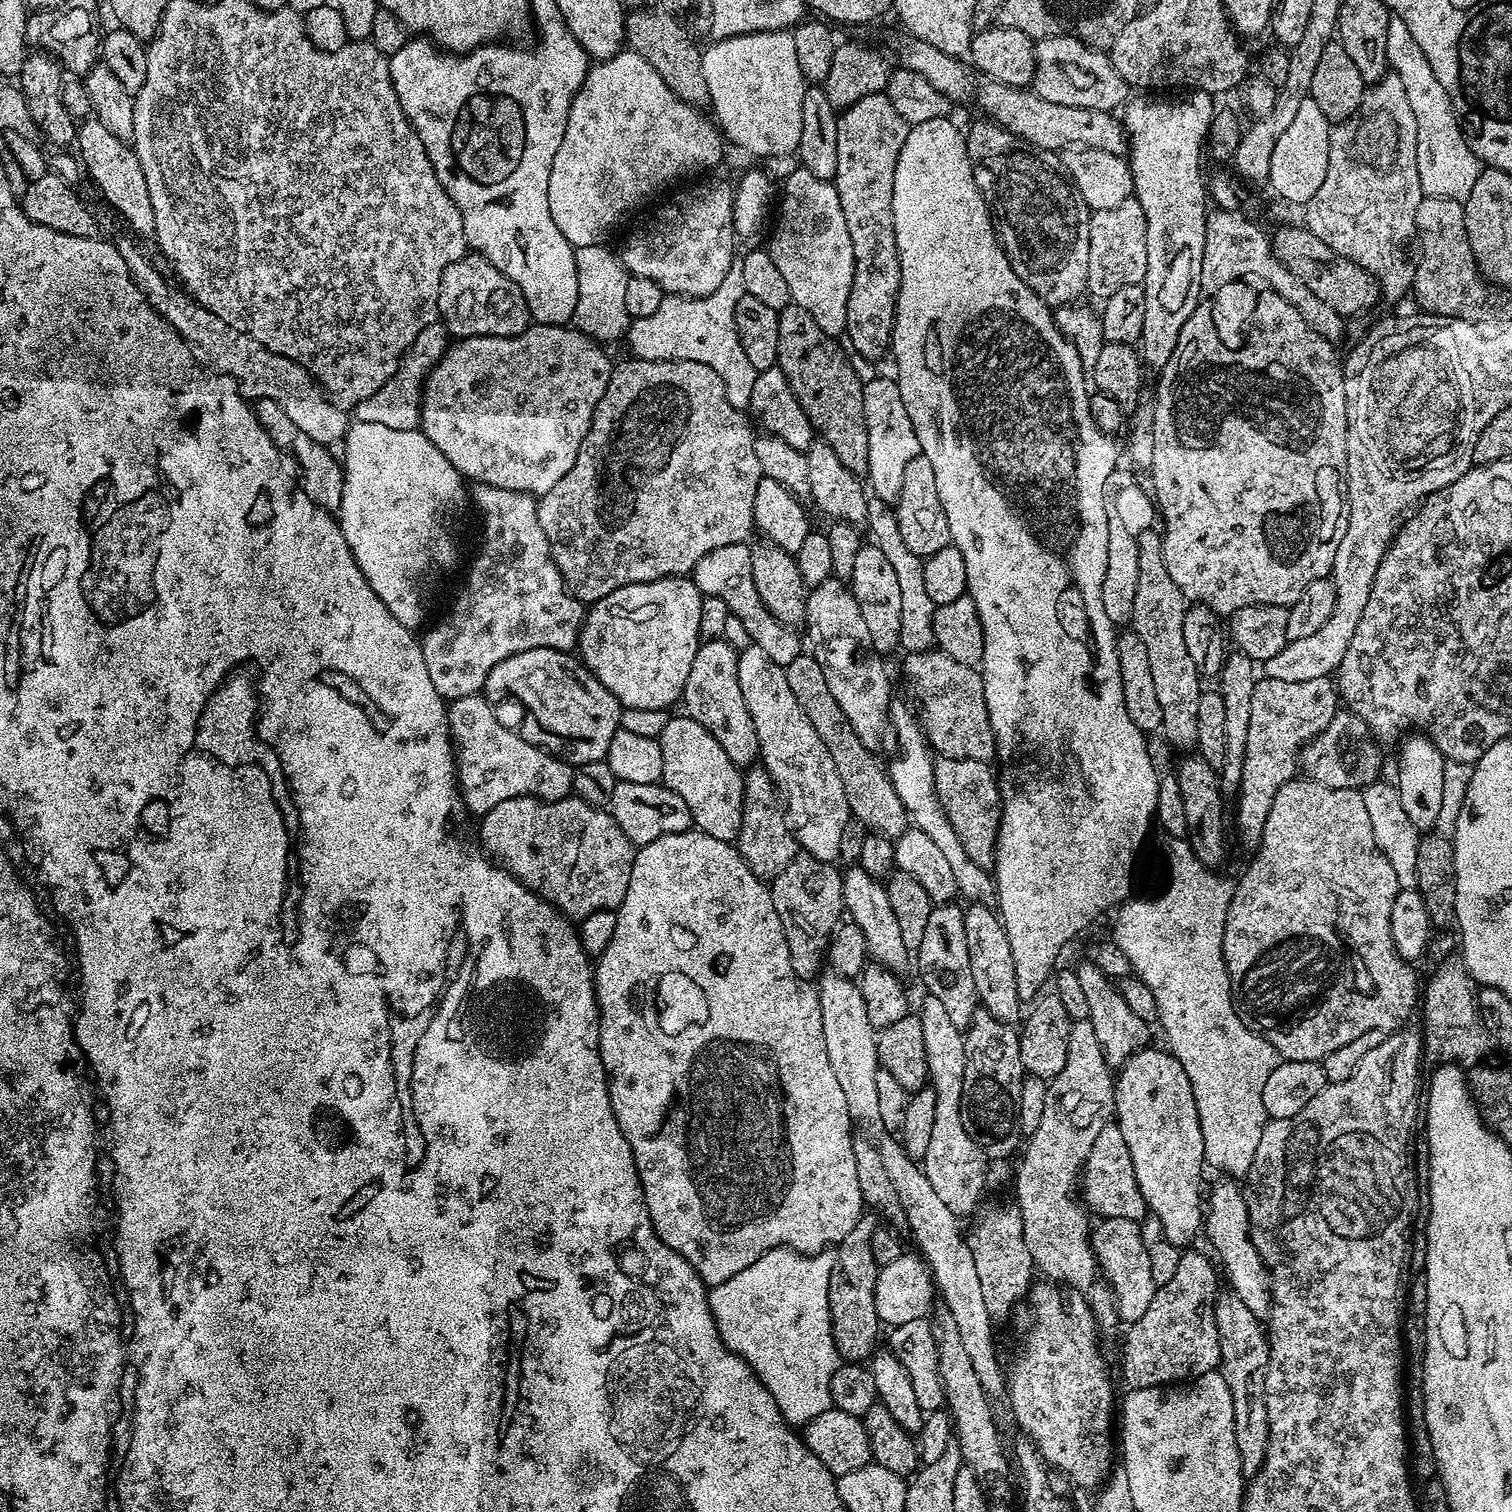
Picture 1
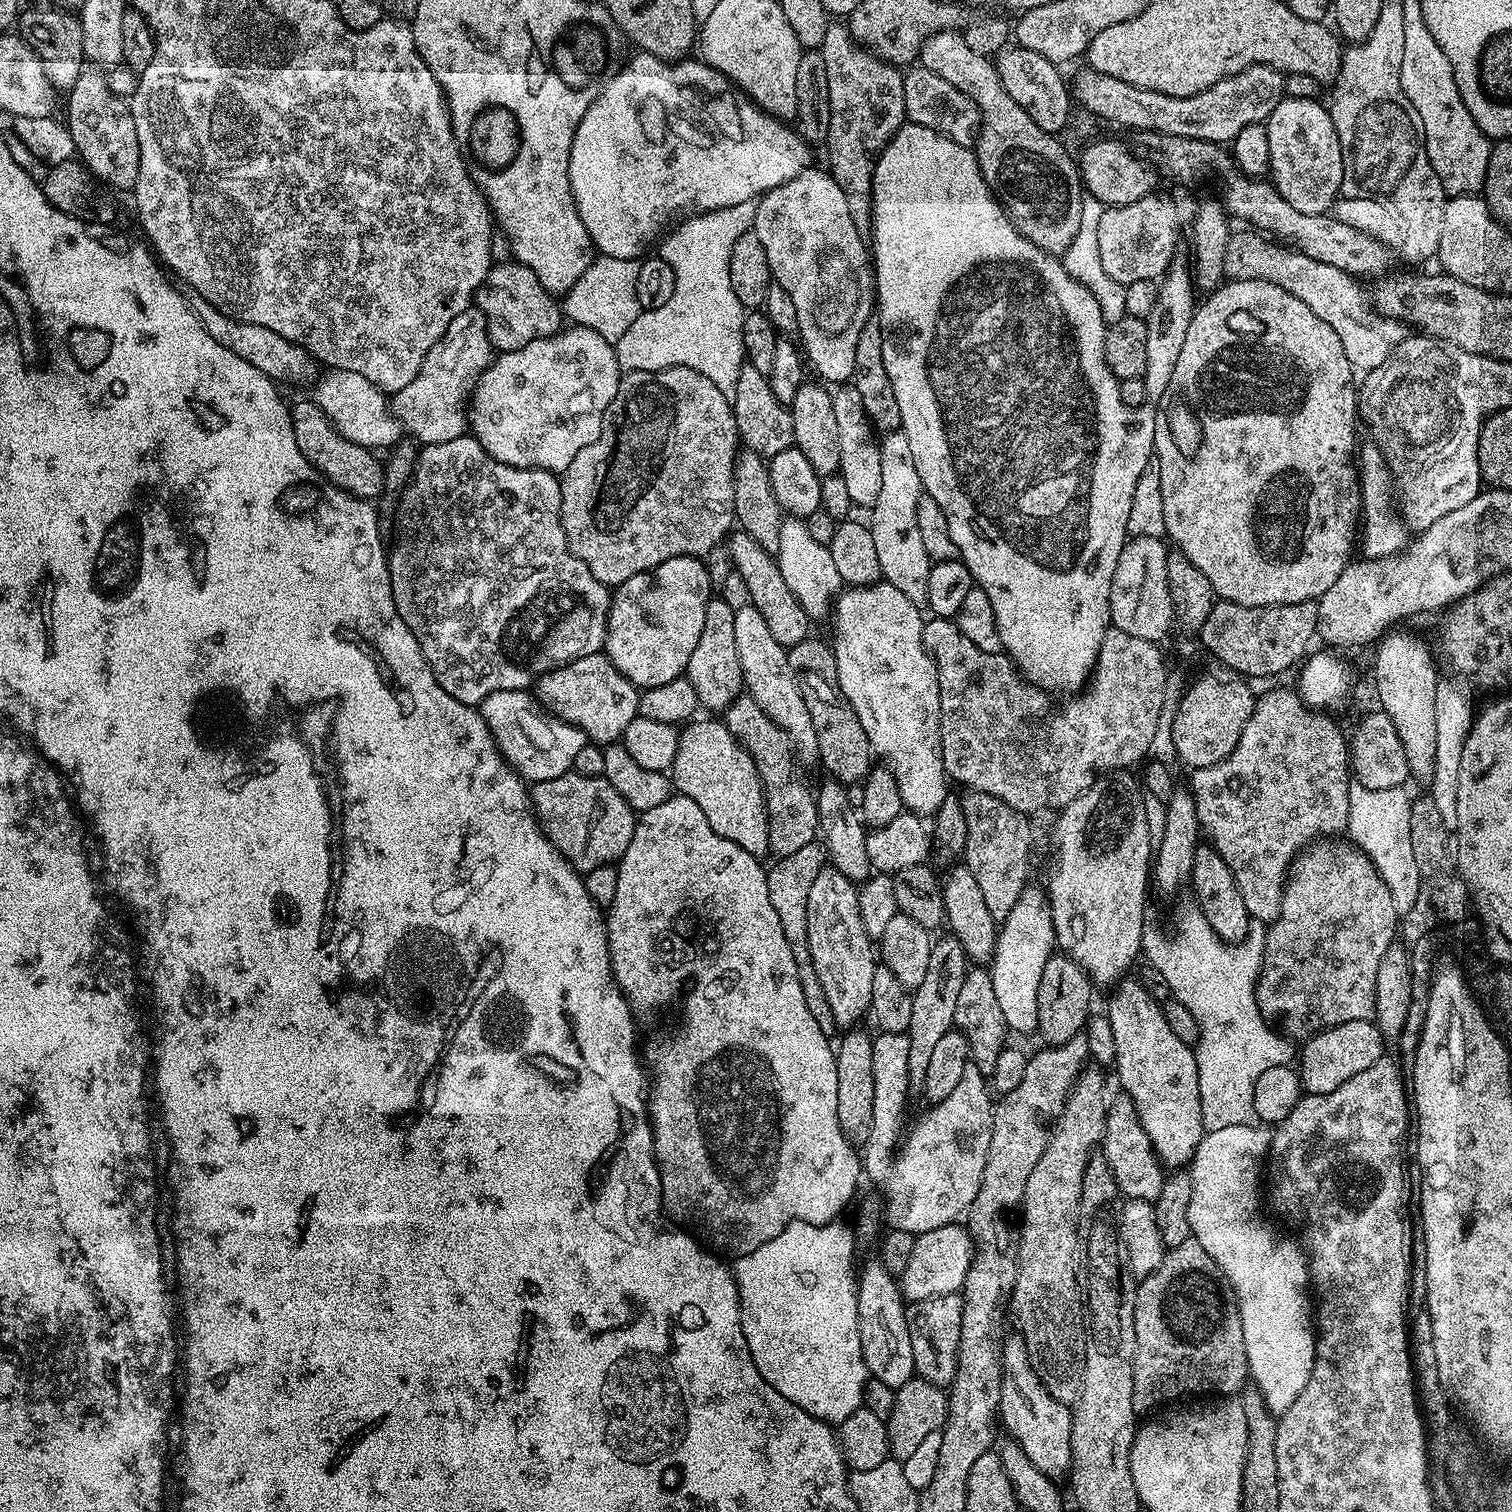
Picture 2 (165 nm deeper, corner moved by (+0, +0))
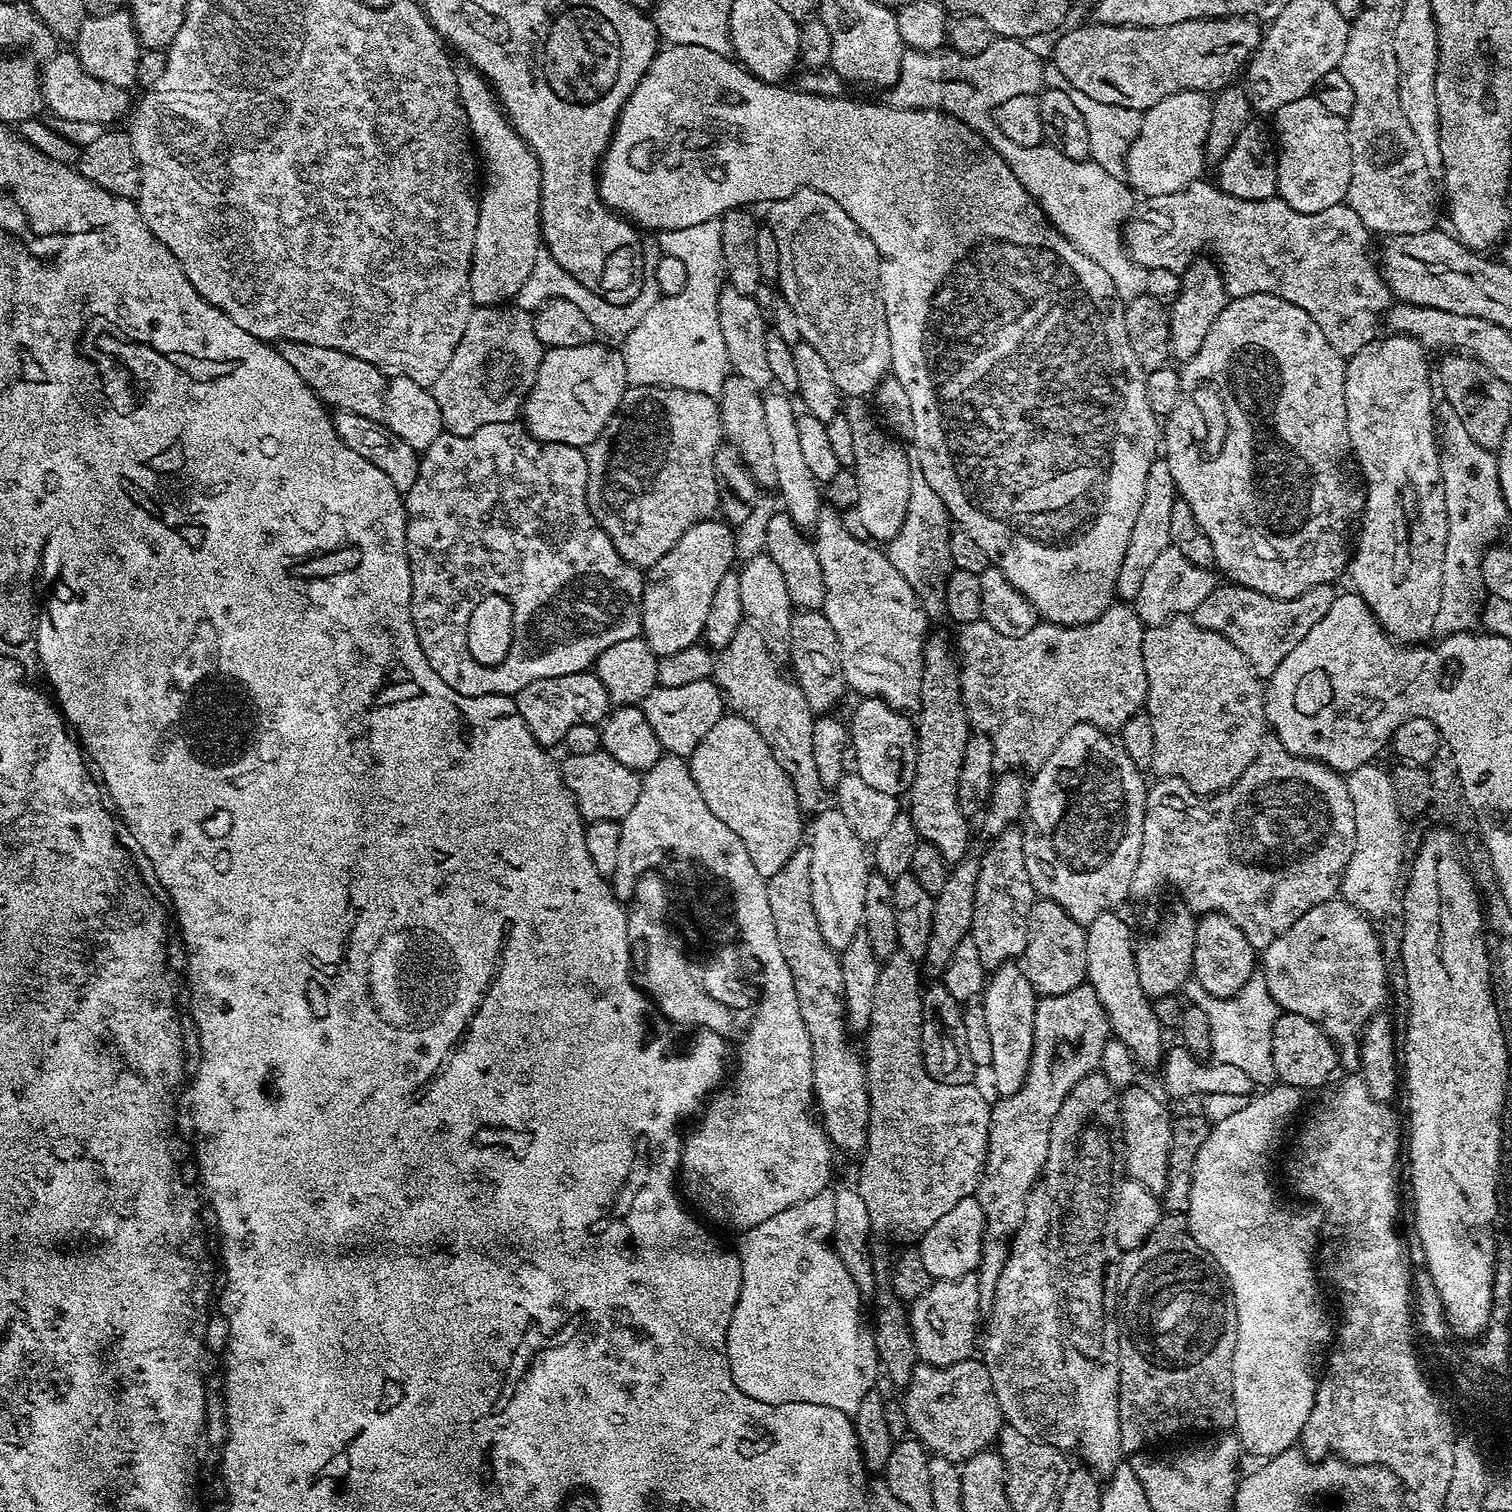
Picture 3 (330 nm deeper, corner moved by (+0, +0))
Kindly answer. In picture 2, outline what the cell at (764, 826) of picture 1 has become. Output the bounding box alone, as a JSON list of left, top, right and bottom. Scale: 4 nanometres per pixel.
[722,694,820,857]

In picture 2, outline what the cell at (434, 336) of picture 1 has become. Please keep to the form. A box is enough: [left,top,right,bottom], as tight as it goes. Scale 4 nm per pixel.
[391,306,494,445]

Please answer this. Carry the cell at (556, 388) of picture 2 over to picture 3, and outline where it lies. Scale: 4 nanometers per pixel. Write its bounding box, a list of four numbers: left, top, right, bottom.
[522,342,628,449]

